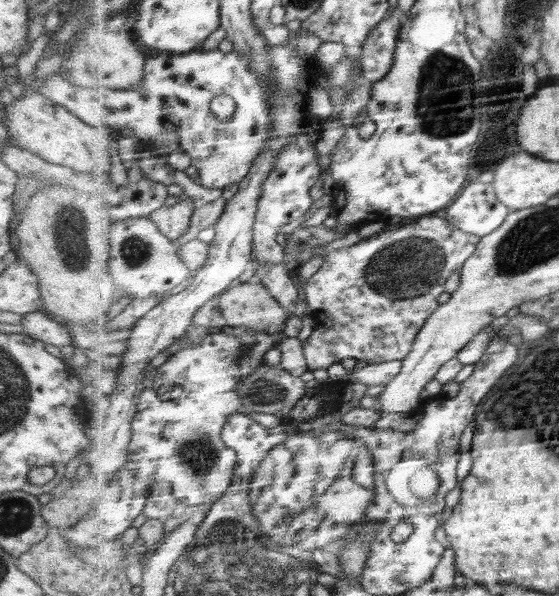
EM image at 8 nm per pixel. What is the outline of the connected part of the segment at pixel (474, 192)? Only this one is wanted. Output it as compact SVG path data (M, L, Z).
M472 180L443 214L461 230L484 237L501 228L511 213L499 198L494 183Z

